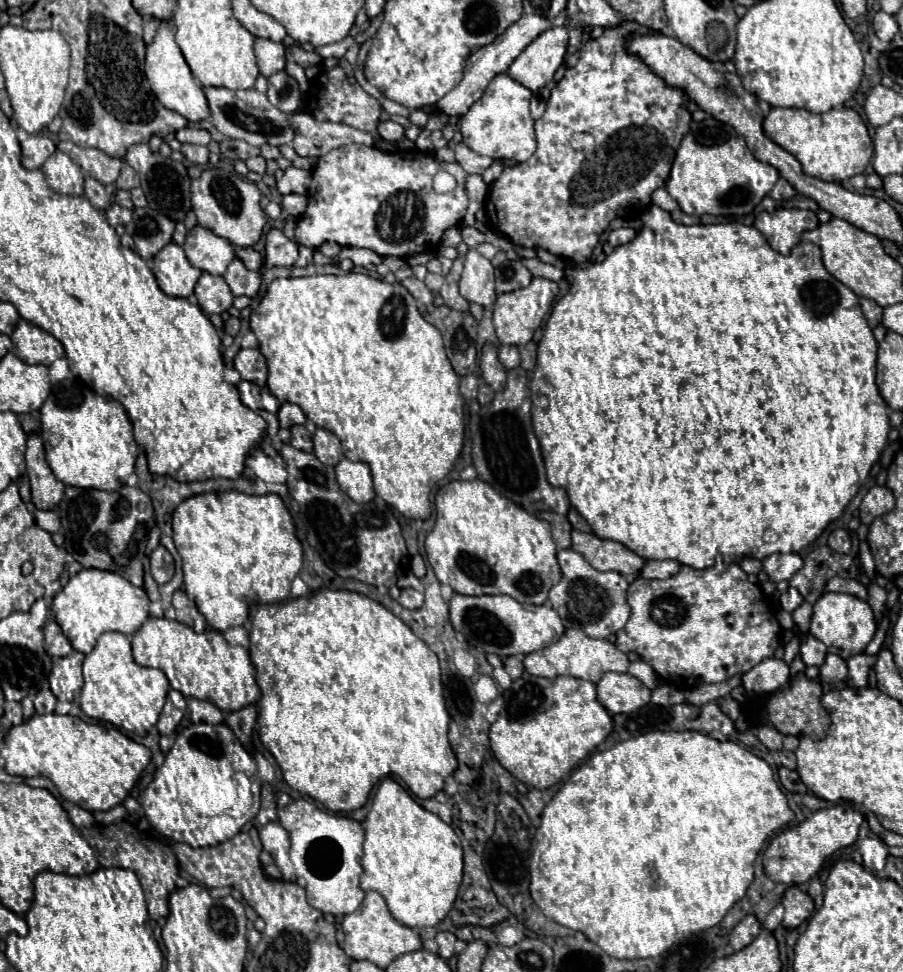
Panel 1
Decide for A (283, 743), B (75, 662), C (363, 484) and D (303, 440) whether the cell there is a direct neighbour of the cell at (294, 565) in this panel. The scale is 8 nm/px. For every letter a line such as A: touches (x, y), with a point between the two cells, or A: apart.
A: touches (266, 604)
B: apart
C: apart
D: apart

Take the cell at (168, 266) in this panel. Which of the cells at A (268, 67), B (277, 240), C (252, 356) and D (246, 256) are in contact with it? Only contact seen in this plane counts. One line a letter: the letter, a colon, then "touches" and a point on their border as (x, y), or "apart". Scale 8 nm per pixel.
A: apart
B: apart
C: apart
D: apart

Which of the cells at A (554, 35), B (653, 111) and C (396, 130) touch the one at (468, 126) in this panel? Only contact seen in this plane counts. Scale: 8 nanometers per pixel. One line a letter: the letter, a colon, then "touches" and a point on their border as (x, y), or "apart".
A: touches (518, 82)
B: touches (536, 144)
C: apart

